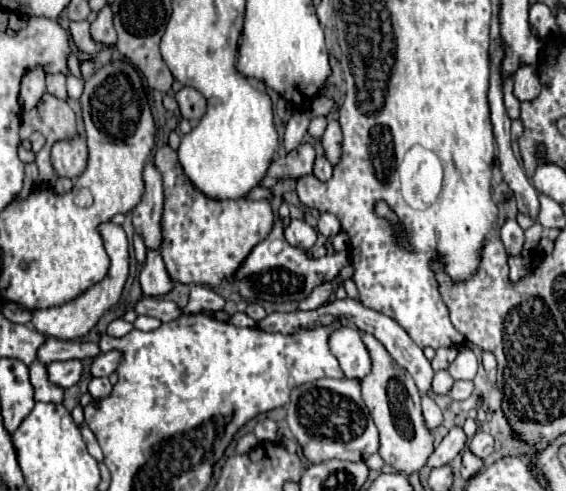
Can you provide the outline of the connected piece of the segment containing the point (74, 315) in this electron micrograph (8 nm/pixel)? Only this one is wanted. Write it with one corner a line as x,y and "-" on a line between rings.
105,222
99,226
99,232
103,236
105,242
105,250
111,258
111,268
109,274
95,286
91,286
87,292
83,292
79,298
71,300
69,304
57,306
57,308
47,308
47,310
35,310
31,316
31,324
35,326
37,332
51,336
51,338
59,338
59,340
77,340
81,336
85,336
97,322
99,318
113,306
117,304
117,300
121,298
127,274
129,274
129,252
127,252
127,236
123,232
121,226
115,226
113,222

